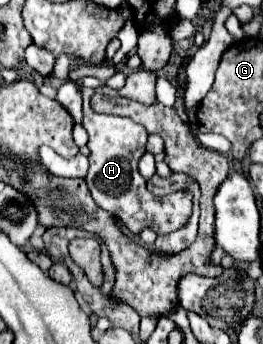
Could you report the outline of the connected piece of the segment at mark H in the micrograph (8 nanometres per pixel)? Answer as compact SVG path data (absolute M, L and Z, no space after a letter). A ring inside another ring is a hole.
M82 87L84 97L84 129L88 131L88 149L90 149L90 169L86 175L88 189L94 201L116 215L130 233L140 233L144 227L152 227L158 235L176 231L188 221L192 213L192 195L188 191L176 191L176 195L156 197L146 189L144 177L138 173L138 161L144 155L146 147L146 129L128 117L102 115L94 113L90 107L90 97L94 89ZM124 119L124 125L122 125Z

